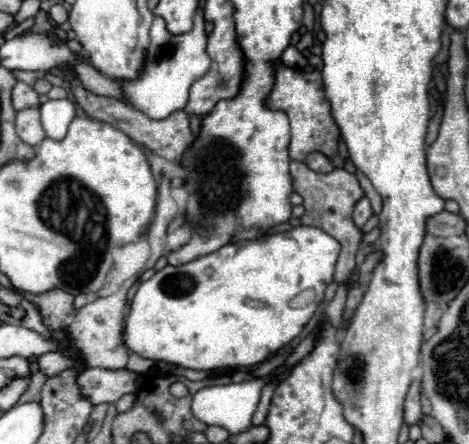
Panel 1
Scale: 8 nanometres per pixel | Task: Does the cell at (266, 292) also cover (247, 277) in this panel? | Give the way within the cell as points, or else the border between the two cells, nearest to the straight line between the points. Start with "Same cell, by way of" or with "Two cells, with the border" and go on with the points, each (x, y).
Same cell, by way of (257, 282)

